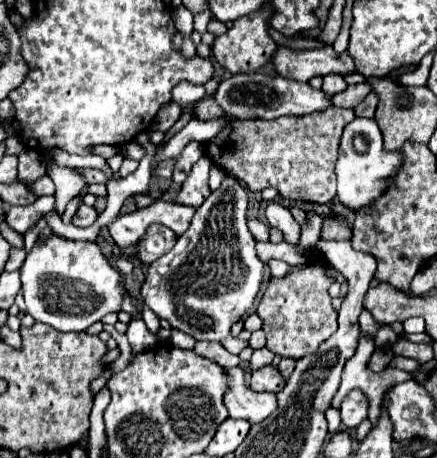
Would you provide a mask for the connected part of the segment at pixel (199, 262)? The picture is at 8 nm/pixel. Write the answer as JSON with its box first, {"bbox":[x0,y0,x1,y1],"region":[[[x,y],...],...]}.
{"bbox":[138,174,264,342],"region":[[[230,174],[196,210],[190,228],[178,238],[176,246],[148,266],[138,298],[170,322],[172,328],[196,340],[222,342],[230,336],[230,326],[240,320],[254,304],[264,264],[254,250],[254,236],[246,226],[248,188]]]}

